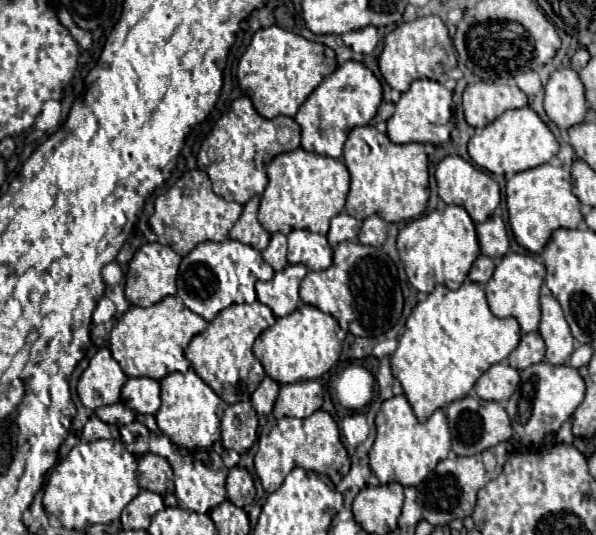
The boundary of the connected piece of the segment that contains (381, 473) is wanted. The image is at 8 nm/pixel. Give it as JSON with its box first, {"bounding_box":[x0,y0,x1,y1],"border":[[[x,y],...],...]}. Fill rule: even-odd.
{"bounding_box":[370,395,450,487],"border":[[[396,395],[382,403],[382,407],[376,415],[376,431],[378,431],[376,441],[370,451],[370,467],[382,485],[396,481],[404,487],[416,487],[416,485],[420,485],[420,481],[424,481],[424,477],[428,477],[428,473],[432,473],[432,469],[436,467],[436,461],[442,461],[450,453],[450,431],[448,431],[448,421],[446,421],[444,409],[436,409],[424,423],[420,423],[404,395]]]}

